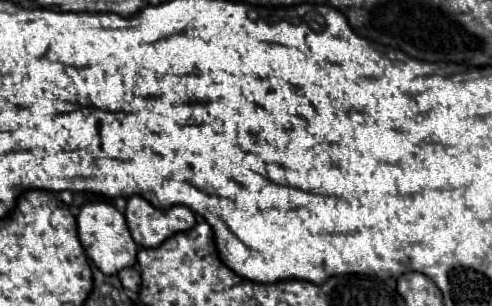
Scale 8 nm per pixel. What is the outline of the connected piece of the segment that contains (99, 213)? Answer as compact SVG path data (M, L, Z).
M86 203L78 215L78 237L88 257L104 275L118 275L118 271L136 265L138 245L134 243L124 215L110 203Z

